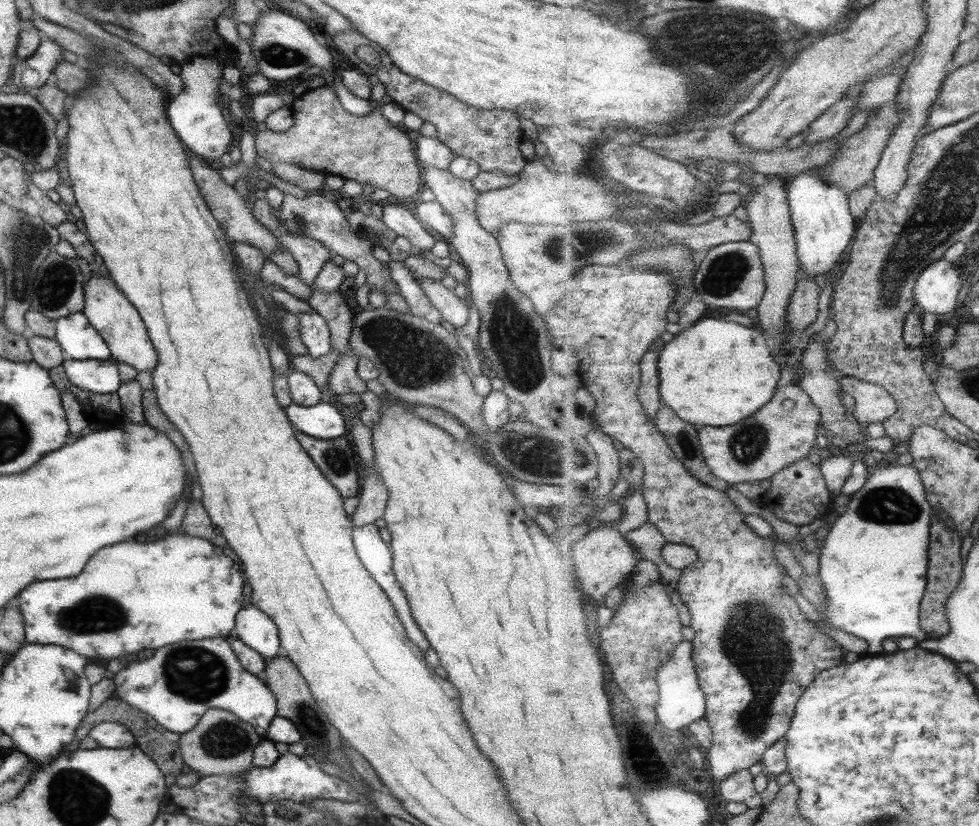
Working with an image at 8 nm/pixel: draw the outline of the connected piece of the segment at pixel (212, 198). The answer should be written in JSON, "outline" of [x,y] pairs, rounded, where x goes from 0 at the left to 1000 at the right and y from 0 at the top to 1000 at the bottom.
{"outline":[[[193,184],[191,185],[191,196],[193,196],[197,220],[201,224],[216,262],[222,265],[234,292],[247,293],[264,300],[269,309],[280,306],[283,301],[291,301],[286,298],[285,288],[279,286],[268,271],[260,266],[255,257],[254,247],[249,243],[249,240],[240,231],[238,225],[230,223],[223,208],[213,203],[211,196]]]}

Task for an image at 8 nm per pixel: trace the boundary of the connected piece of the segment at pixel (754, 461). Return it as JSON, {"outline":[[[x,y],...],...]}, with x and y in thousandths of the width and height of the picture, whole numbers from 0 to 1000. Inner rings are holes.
{"outline":[[[816,465],[795,467],[793,479],[783,492],[773,498],[769,506],[751,516],[714,516],[716,538],[724,567],[747,587],[752,584],[773,585],[789,579],[807,562],[826,552],[840,521],[837,493]]]}

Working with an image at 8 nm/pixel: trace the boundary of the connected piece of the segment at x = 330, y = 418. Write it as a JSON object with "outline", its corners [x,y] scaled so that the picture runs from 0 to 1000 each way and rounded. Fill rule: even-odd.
{"outline":[[[326,485],[320,492],[297,488],[290,498],[295,512],[318,530],[339,533],[354,527],[355,512],[352,504],[339,485]]]}

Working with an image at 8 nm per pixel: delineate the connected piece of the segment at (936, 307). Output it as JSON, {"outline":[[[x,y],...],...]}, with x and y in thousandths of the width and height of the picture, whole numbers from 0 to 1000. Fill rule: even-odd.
{"outline":[[[963,312],[949,321],[936,343],[935,356],[939,377],[945,375],[960,384],[978,373],[983,339],[980,327],[969,314]]]}

